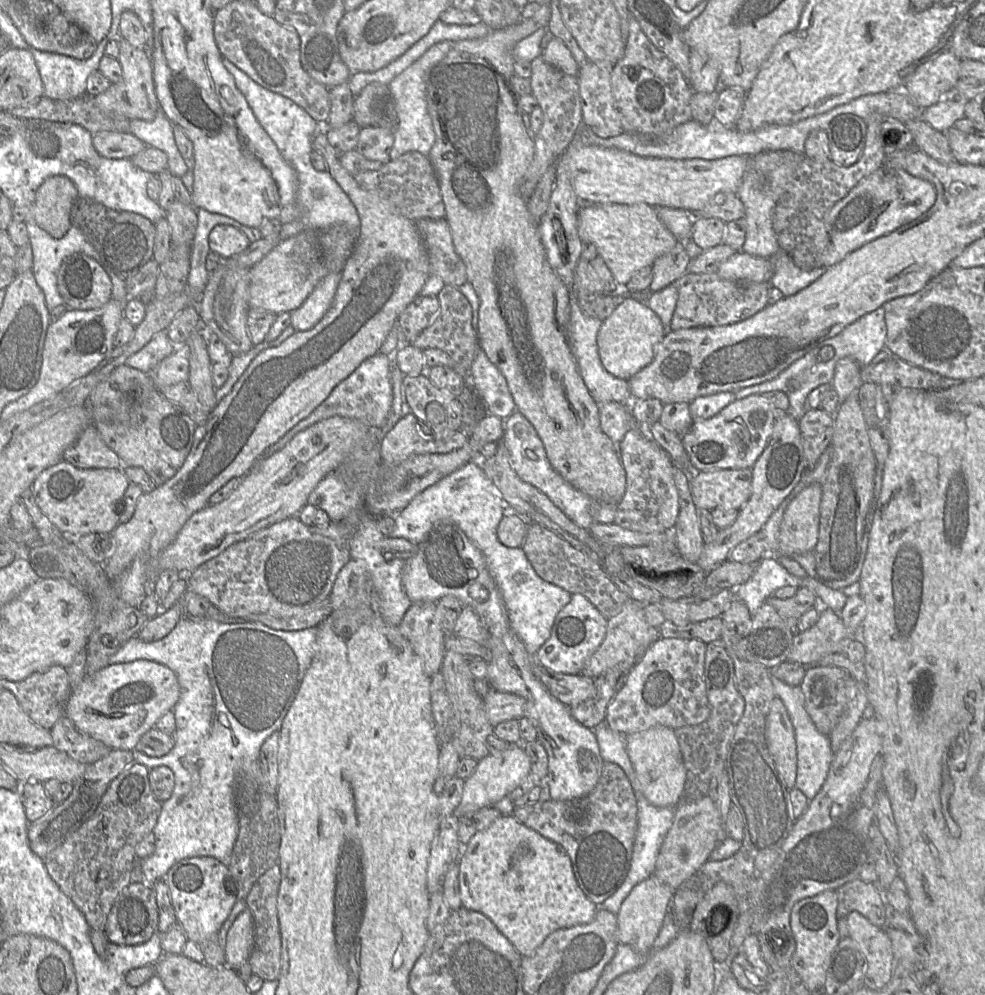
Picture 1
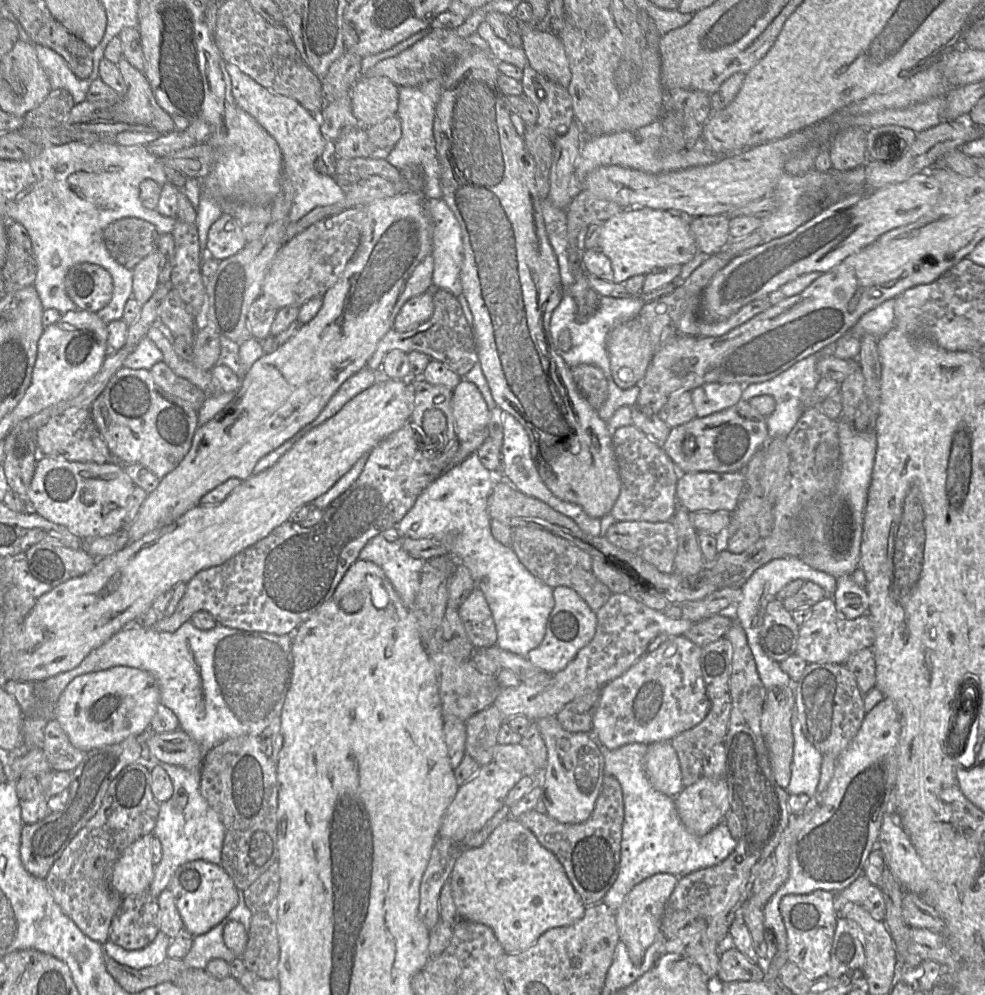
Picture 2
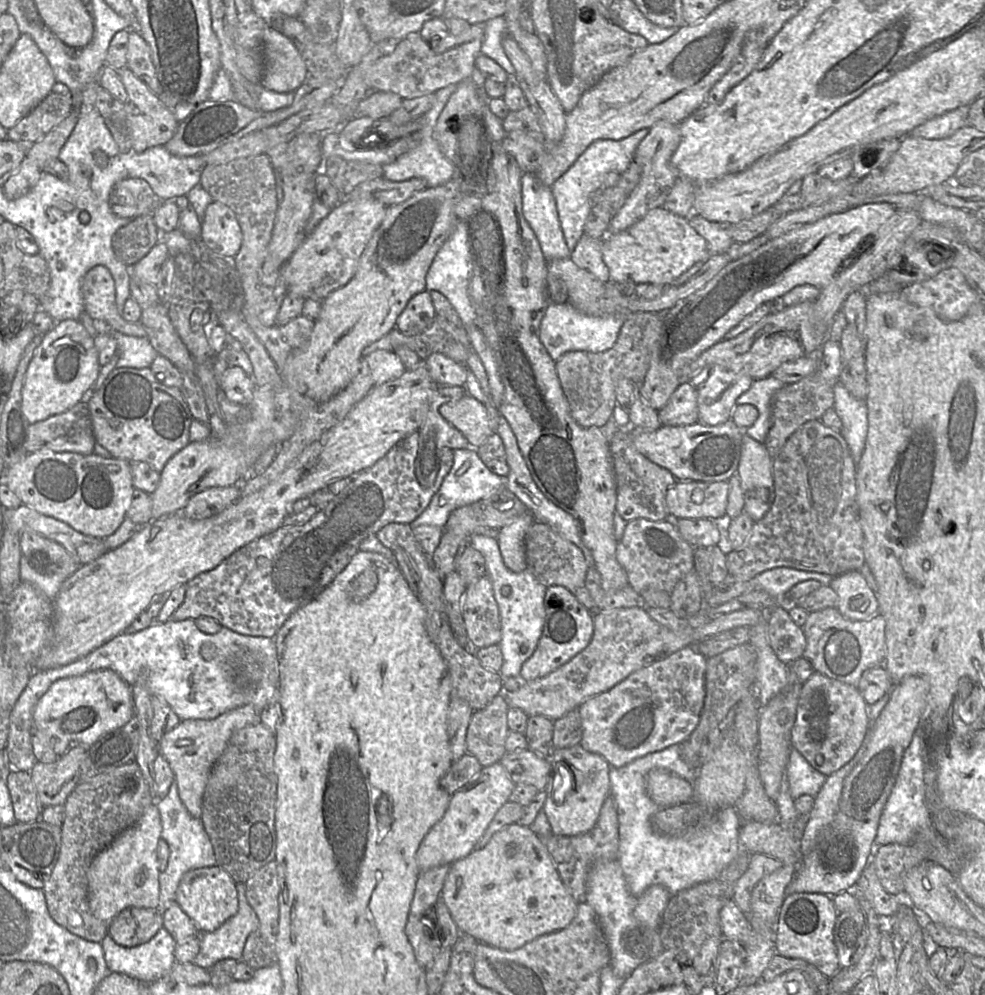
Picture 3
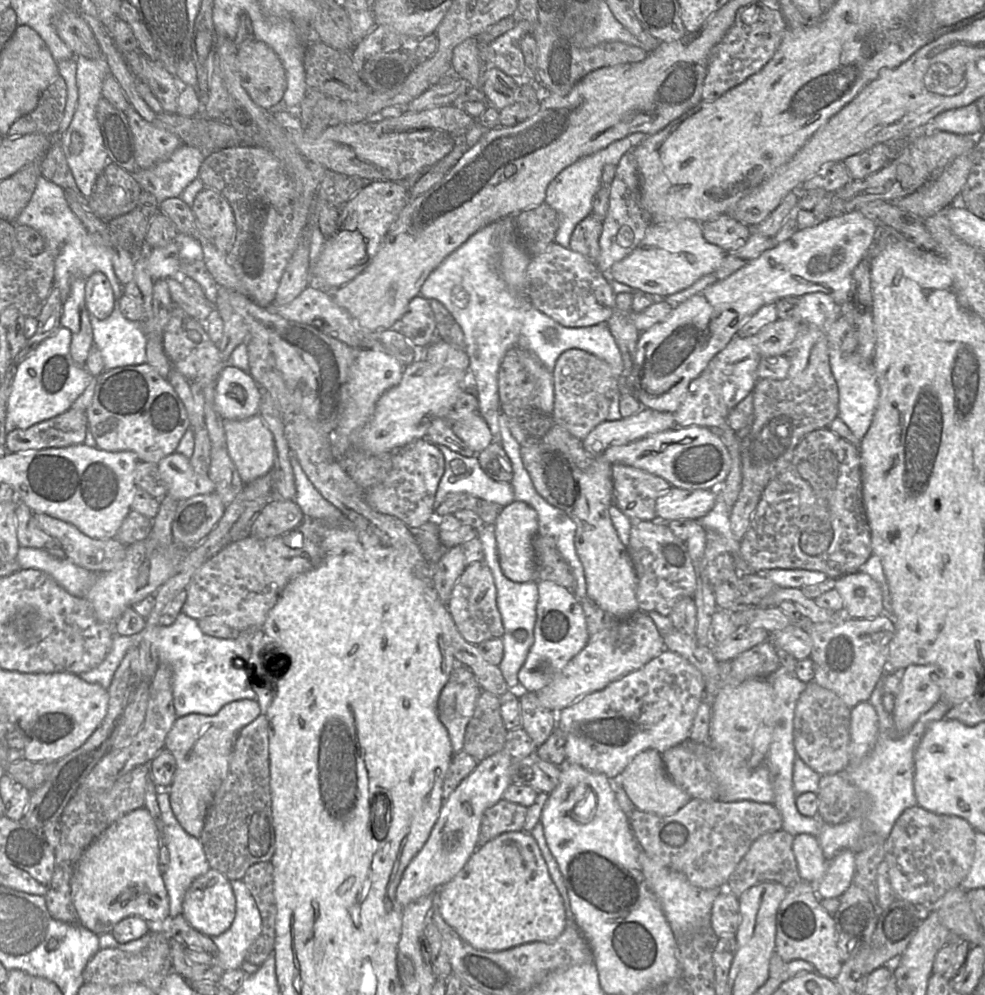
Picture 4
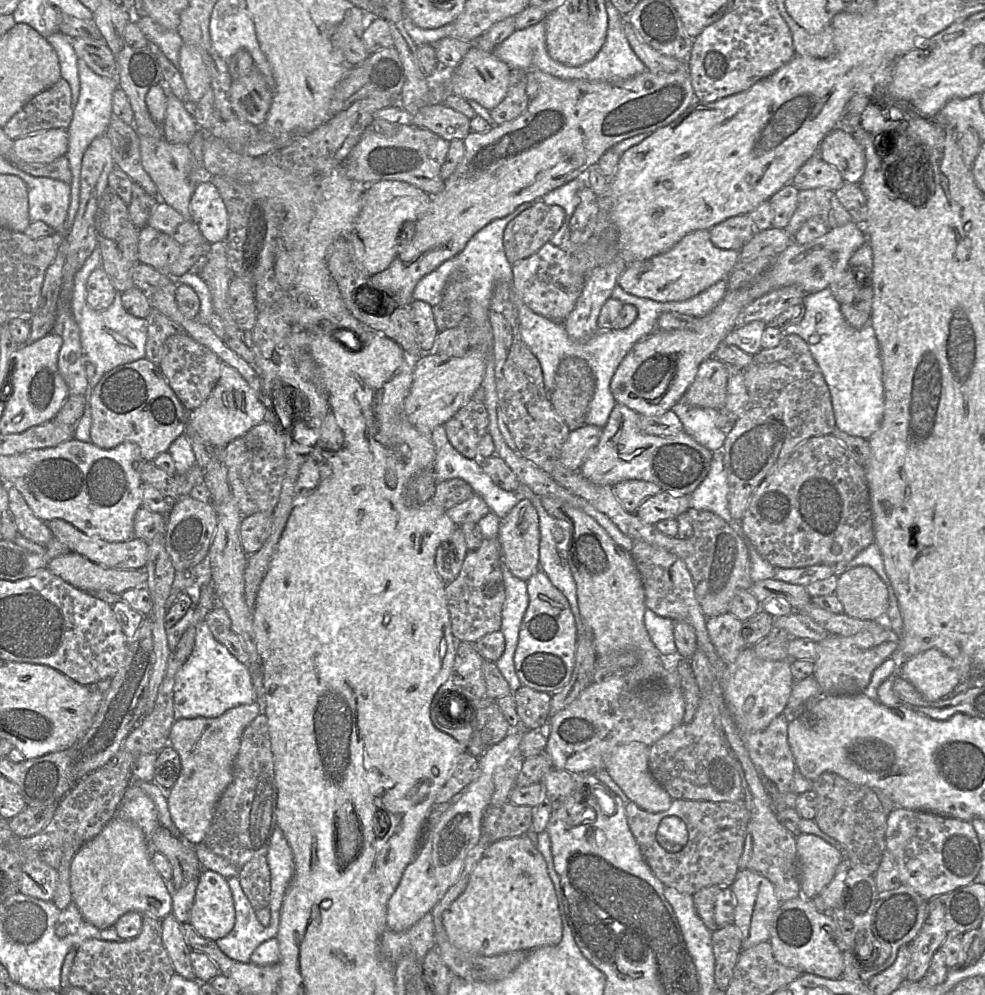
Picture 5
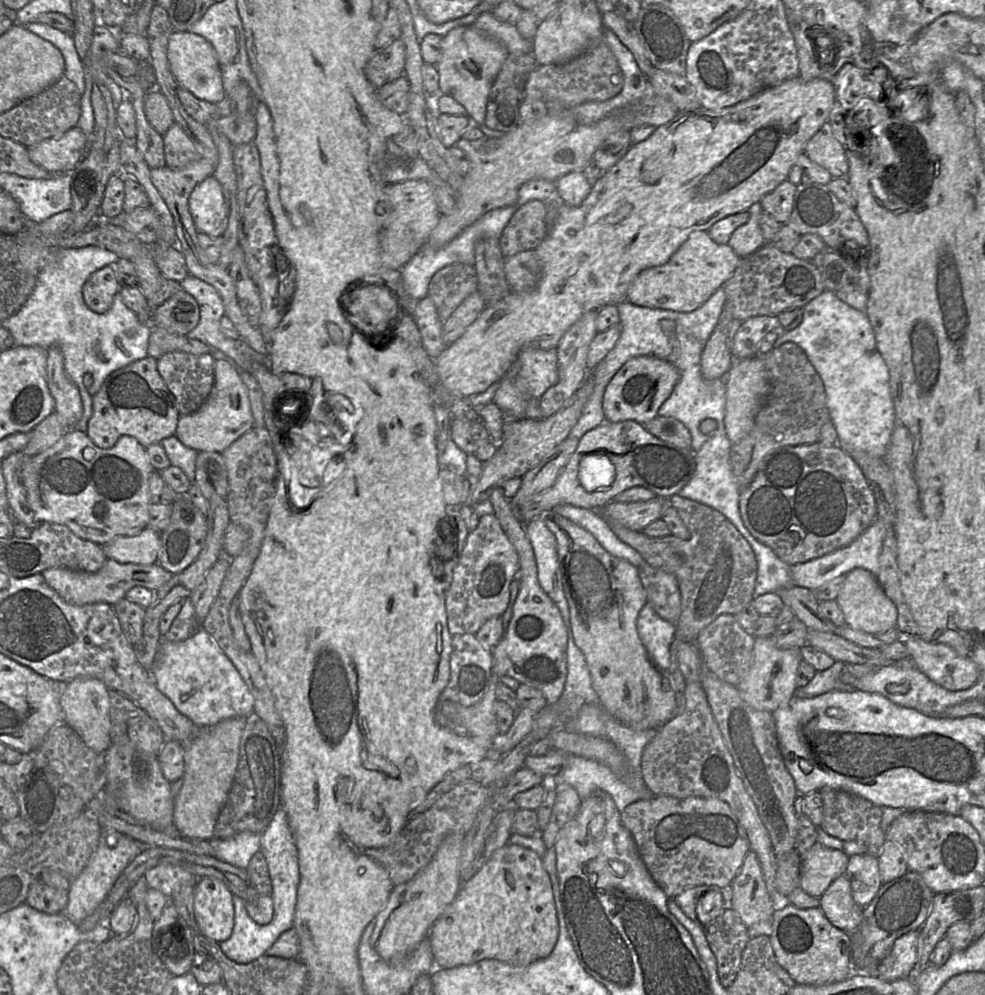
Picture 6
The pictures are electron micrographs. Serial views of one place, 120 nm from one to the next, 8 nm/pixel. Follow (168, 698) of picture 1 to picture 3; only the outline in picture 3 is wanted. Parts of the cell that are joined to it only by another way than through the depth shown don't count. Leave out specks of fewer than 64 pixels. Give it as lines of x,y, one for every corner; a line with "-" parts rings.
101,669
55,681
35,707
33,727
47,735
54,752
63,756
72,747
90,747
134,715
132,687
113,670

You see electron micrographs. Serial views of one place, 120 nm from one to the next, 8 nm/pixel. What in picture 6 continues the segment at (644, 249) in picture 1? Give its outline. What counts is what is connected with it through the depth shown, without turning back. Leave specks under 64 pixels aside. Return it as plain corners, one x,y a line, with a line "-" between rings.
708,231
692,232
663,265
641,271
627,290
627,300
635,305
691,312
699,308
732,276
741,258
729,244
718,244

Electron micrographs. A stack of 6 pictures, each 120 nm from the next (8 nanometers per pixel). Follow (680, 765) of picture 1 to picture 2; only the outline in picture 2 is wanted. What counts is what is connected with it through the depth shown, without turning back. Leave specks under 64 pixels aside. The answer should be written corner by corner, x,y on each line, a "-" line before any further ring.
670,741
649,744
644,766
658,791
675,798
684,788
679,758

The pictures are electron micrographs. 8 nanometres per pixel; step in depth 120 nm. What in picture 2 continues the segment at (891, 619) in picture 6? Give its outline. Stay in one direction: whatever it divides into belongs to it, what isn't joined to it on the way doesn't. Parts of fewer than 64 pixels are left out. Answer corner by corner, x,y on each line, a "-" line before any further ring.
851,575
837,578
836,590
831,597
838,613
848,620
856,619
868,613
867,591
859,586

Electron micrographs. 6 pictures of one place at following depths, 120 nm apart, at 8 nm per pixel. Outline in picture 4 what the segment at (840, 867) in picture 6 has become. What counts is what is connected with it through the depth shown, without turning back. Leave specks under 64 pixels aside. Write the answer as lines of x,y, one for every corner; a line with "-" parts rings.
800,833
794,836
793,851
801,879
817,885
824,877
829,863
818,839
811,834

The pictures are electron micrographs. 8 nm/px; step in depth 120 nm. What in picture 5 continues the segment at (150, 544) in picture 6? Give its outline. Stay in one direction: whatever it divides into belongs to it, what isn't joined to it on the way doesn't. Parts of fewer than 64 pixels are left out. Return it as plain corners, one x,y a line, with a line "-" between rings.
52,519
46,522
54,538
73,553
80,554
101,566
113,569
143,569
148,557
148,542
134,537
110,542
84,534
72,524

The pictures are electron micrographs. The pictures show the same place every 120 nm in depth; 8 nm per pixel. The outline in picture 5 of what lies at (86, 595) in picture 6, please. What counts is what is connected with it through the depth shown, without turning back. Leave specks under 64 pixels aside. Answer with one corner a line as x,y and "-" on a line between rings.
73,552
55,557
48,563
47,569
85,592
106,590
120,595
127,589
146,586
147,581
145,568
107,568

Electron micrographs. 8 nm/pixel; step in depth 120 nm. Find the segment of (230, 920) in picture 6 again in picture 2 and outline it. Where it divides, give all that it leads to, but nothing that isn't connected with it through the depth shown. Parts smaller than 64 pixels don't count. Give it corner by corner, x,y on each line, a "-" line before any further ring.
194,860
179,866
168,889
184,924
193,936
207,933
217,926
238,903
238,889
225,870
217,864

